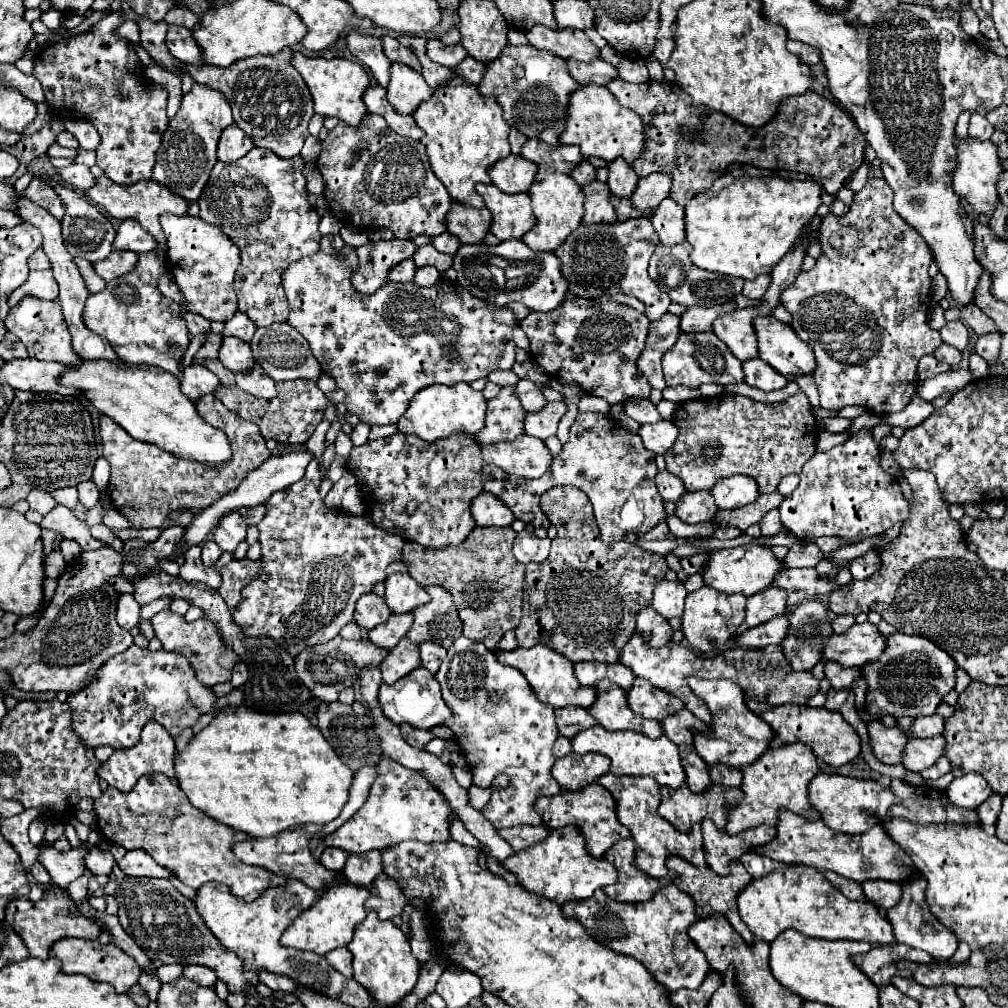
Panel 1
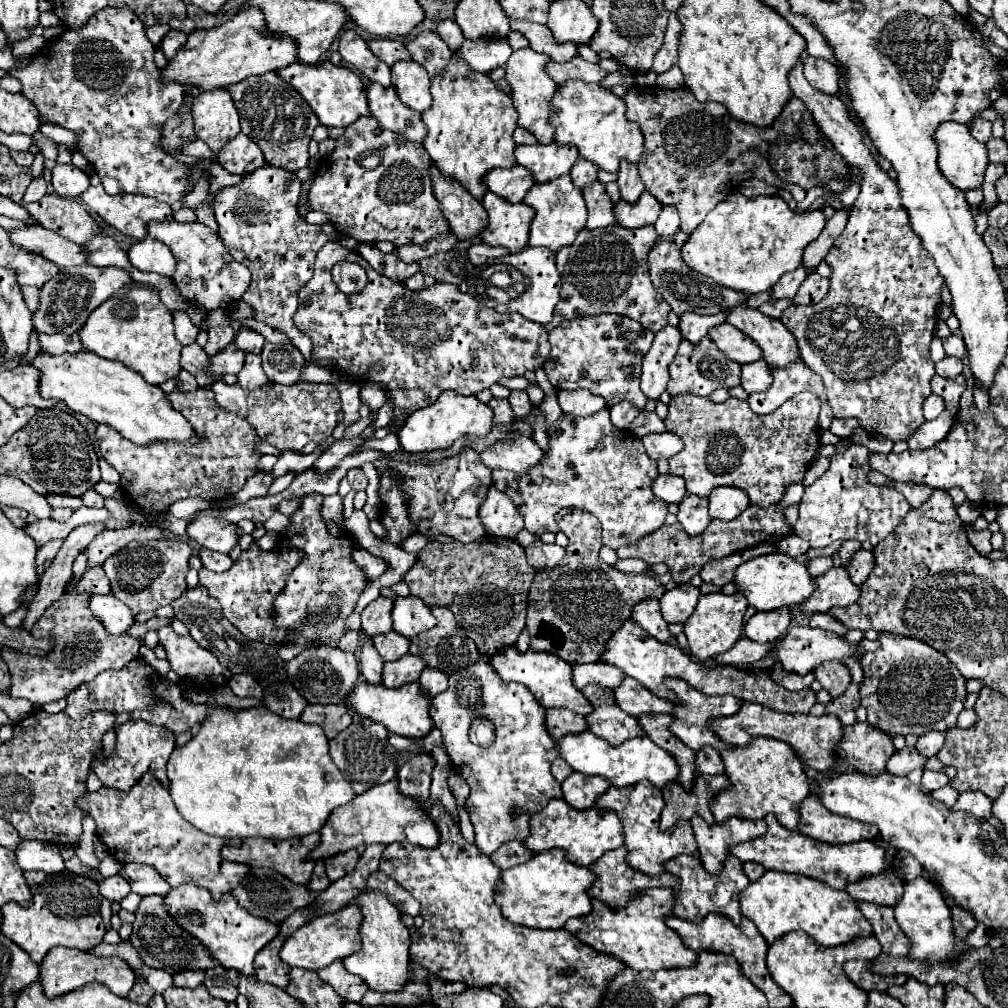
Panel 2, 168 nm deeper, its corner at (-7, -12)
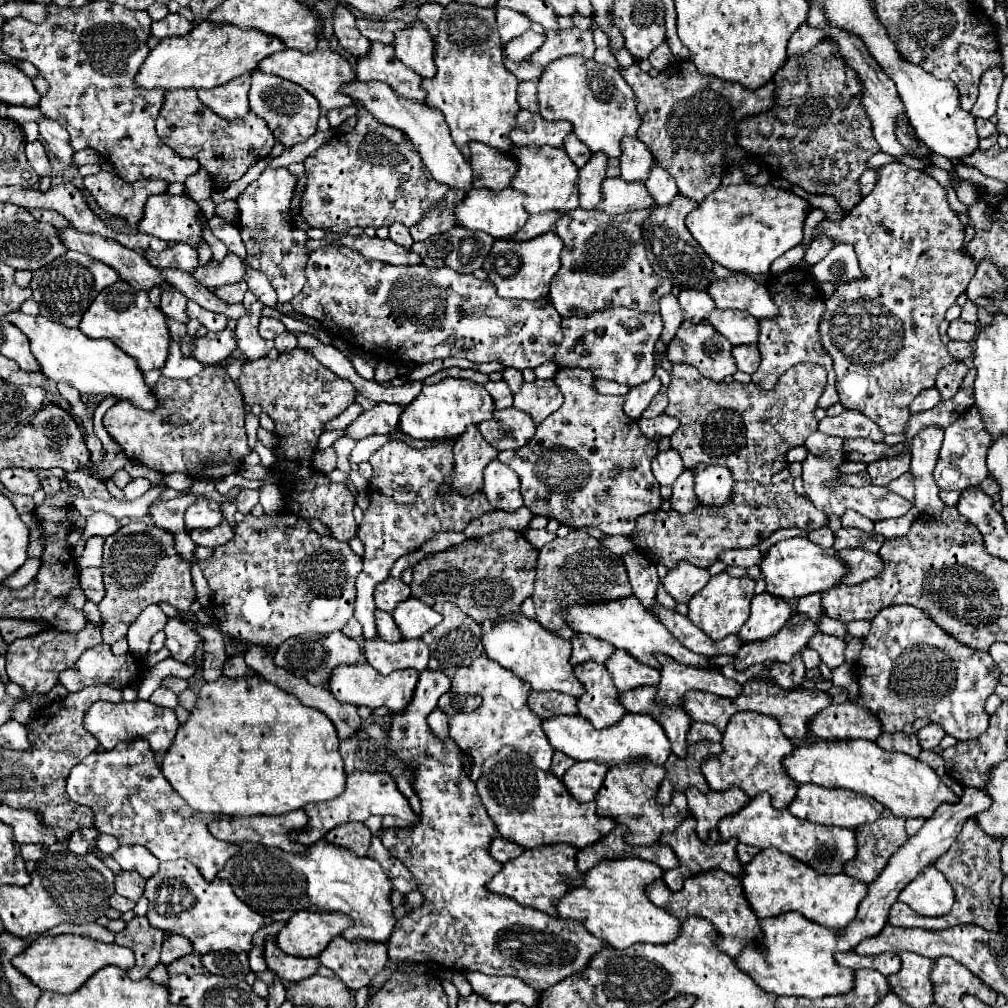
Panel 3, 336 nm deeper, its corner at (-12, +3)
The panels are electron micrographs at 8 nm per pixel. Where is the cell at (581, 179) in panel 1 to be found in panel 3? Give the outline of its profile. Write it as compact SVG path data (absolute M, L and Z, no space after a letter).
M573 133L569 135L569 137L565 137L565 145L563 145L563 149L567 151L567 155L571 157L571 161L581 169L587 161L589 161L589 157L591 157L591 151L587 149L587 145L585 143L581 143Z

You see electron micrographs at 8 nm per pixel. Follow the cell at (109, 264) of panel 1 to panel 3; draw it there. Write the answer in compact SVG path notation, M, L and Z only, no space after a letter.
M67 251L65 255L57 257L53 263L37 269L31 279L31 291L33 299L39 303L39 313L55 317L57 323L67 327L77 327L85 309L91 305L91 301L97 297L101 289L107 285L113 285L117 281L117 273L109 269L101 261L85 261L75 251Z

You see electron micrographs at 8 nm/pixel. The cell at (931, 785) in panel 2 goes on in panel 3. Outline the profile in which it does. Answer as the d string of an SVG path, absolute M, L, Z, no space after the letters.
M921 751L917 759L919 761L925 761L939 777L945 775L945 765L943 765L943 759L941 759L941 755L937 751Z

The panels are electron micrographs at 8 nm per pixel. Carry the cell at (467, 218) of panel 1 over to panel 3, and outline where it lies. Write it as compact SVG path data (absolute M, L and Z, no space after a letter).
M349 81L341 87L341 93L351 97L359 107L373 113L373 117L377 117L377 121L381 121L389 127L401 129L409 137L413 147L419 151L425 167L429 169L429 173L433 175L435 181L445 183L455 189L465 189L465 191L471 189L473 173L469 169L469 163L461 155L461 151L453 145L453 139L449 137L449 127L445 125L445 117L441 115L441 111L437 111L421 101L409 101L407 97L397 95L389 85L385 85L381 81L369 81L369 83Z

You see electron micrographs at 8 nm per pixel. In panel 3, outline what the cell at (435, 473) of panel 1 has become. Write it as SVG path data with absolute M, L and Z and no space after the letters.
M469 425L467 431L455 441L455 469L447 479L461 495L473 495L483 489L483 469L497 457L493 449L479 433L475 425Z

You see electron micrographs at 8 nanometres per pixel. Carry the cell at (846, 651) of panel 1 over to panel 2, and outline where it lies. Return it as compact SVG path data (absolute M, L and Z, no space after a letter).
M794 626L788 630L788 634L782 638L782 642L774 648L772 656L778 658L778 662L782 662L782 666L786 670L804 676L808 672L814 672L824 662L830 662L830 660L842 662L844 658L850 658L850 656L860 658L862 654L858 650L858 644L850 644L844 636L826 632L826 630L818 630L818 628L810 628L810 626Z

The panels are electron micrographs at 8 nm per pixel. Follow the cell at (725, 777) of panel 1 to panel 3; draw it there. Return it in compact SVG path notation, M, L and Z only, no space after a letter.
M693 721L689 729L689 743L697 743L697 741L721 741L721 731L717 731L717 727L709 723Z

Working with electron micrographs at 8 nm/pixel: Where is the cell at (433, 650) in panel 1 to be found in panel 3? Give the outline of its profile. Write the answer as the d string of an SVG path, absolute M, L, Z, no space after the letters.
M421 671L417 681L417 689L413 693L413 701L409 701L409 709L405 713L393 713L389 725L389 749L391 753L405 765L413 769L411 787L421 799L421 819L409 827L393 827L381 831L381 843L393 857L397 857L417 881L417 891L423 895L423 903L413 907L411 913L397 921L397 929L393 929L393 937L389 937L389 965L373 981L369 983L369 997L377 991L385 979L389 979L399 963L417 961L417 963L437 963L451 971L481 971L487 975L513 975L523 979L537 991L545 991L557 981L565 979L581 971L593 953L597 953L605 943L593 937L583 925L577 921L551 917L533 907L523 907L509 897L491 893L485 883L495 875L495 869L501 869L501 863L489 855L491 841L499 835L493 821L489 819L481 799L475 791L475 783L463 773L463 753L457 749L457 743L449 739L437 739L427 725L427 715L437 707L439 697L449 691L451 679L441 671Z

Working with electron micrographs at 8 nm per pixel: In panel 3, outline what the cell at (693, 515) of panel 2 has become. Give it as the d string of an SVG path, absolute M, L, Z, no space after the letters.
M685 469L677 481L673 483L673 493L671 493L671 509L679 511L679 513L689 513L697 507L697 499L695 499L695 491L693 491L693 473L689 469Z

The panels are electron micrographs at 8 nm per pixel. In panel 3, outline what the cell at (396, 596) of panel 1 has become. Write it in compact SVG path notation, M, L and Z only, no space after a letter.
M411 597L397 605L397 609L393 611L393 619L403 639L419 639L431 627L441 623L443 617L437 611L433 611L429 605L425 605L423 601Z

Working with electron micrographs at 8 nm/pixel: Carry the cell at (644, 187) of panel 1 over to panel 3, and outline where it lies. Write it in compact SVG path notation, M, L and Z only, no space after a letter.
M621 177L605 179L601 183L601 193L603 201L599 211L605 213L627 213L653 205L653 197L645 189L645 183L625 183Z

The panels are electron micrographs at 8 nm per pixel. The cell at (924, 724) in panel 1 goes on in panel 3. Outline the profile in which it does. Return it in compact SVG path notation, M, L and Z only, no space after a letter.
M929 723L917 731L917 739L919 739L921 749L937 749L943 735L945 735L945 731L937 723Z

